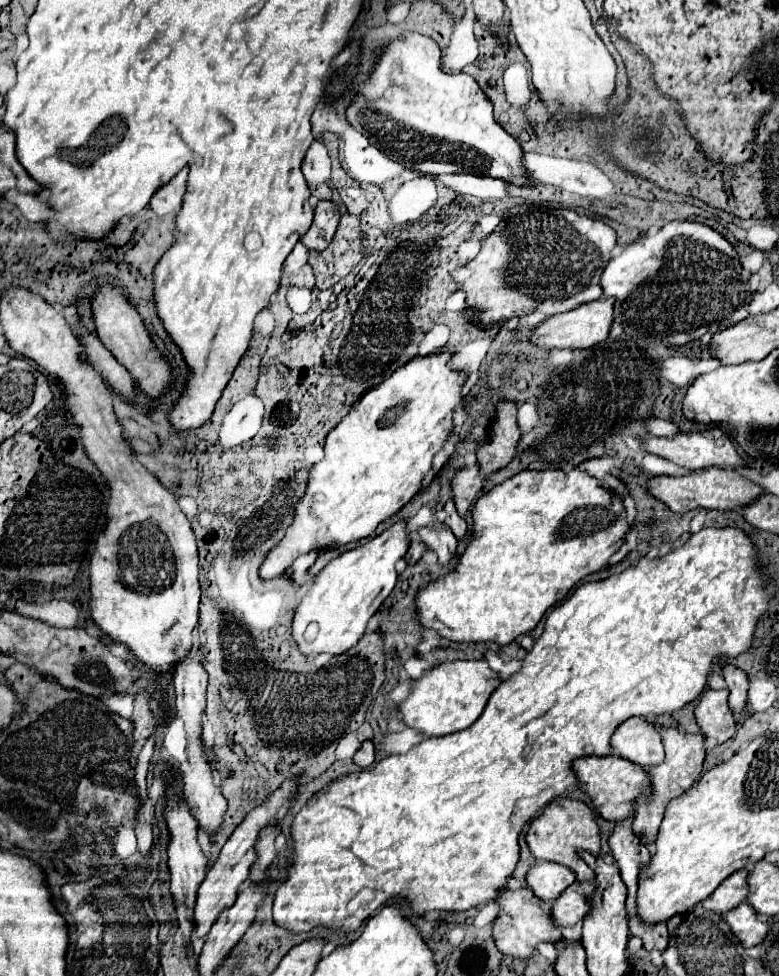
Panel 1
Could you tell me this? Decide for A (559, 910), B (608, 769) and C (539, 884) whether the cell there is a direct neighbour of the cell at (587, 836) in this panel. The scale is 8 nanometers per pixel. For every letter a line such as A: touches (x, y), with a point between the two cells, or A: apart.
A: touches (585, 880)
B: touches (594, 810)
C: touches (561, 865)

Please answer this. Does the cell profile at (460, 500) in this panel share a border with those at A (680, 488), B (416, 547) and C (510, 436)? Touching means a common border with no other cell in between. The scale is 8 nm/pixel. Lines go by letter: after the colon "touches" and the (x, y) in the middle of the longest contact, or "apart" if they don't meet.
A: apart
B: apart
C: touches (480, 470)

